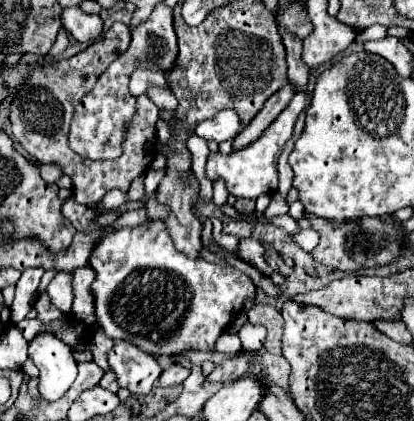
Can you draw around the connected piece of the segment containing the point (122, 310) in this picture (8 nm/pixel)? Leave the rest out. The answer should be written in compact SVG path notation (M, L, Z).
M161 221L107 233L93 249L89 265L97 271L91 289L95 295L95 313L101 329L107 333L107 337L129 341L155 357L175 357L189 349L211 351L217 337L239 315L243 303L255 295L253 281L239 269L229 265L221 267L203 259L191 259L178 251Z

